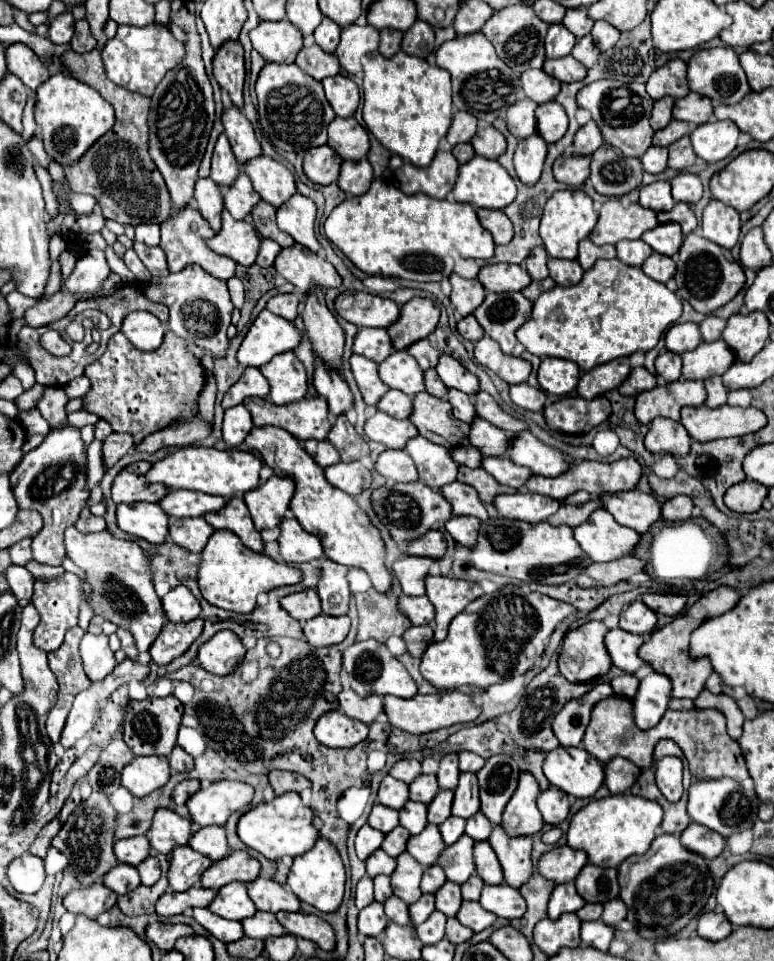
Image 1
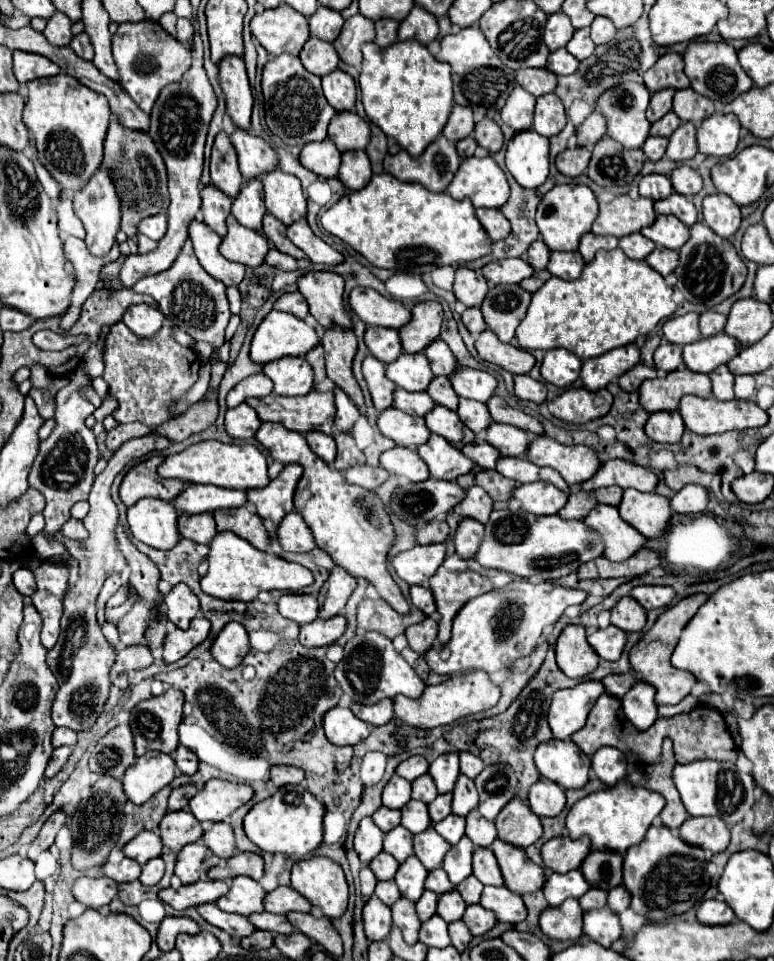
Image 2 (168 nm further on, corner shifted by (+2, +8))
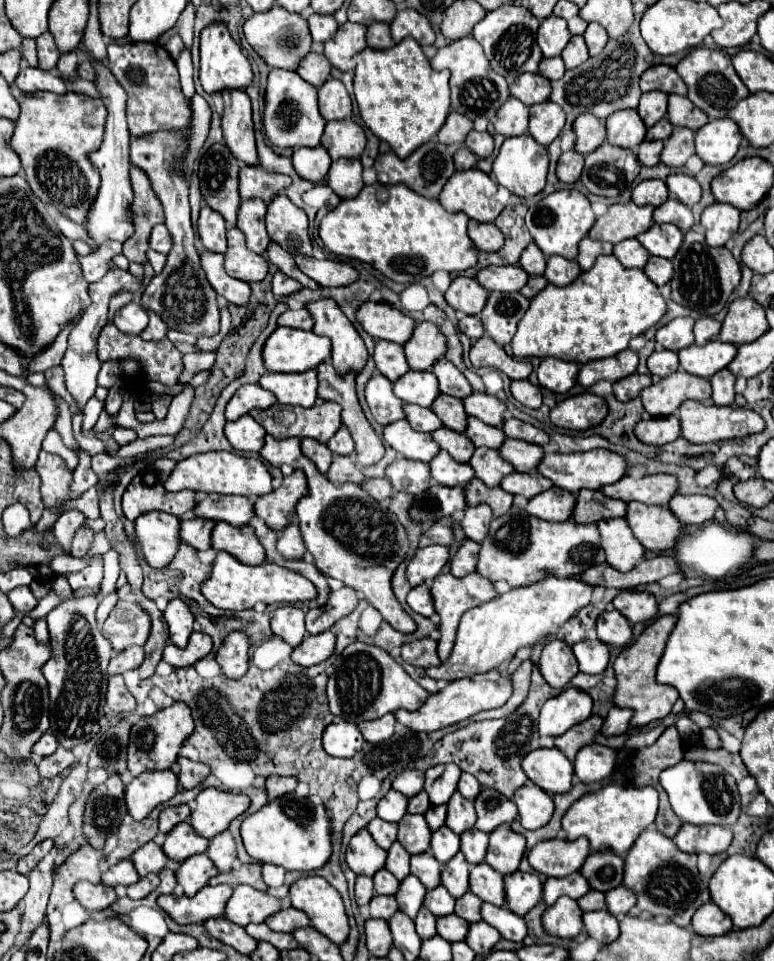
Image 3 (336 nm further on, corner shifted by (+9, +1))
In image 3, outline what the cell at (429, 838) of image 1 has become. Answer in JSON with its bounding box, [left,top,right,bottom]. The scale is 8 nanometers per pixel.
[410,851,440,889]

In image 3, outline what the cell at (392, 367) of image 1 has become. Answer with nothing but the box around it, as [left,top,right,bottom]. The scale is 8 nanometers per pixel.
[394,371,438,407]

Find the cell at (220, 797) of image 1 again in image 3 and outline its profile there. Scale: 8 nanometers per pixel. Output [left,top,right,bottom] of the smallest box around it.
[190,787,250,839]

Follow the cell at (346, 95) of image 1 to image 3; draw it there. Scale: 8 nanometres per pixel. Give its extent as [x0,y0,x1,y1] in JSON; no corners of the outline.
[318,77,352,119]

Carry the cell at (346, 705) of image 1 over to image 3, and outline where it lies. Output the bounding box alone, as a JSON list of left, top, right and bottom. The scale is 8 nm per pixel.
[358,713,396,743]

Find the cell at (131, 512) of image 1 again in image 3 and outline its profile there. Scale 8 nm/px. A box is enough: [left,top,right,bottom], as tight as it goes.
[136,511,180,567]

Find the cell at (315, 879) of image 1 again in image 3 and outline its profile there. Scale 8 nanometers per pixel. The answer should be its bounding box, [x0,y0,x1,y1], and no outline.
[290,877,350,943]

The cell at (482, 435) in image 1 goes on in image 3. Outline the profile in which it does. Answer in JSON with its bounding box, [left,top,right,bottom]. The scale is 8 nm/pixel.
[498,439,544,471]

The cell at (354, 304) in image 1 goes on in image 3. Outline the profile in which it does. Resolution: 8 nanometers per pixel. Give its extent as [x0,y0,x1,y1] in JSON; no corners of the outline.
[356,303,414,345]

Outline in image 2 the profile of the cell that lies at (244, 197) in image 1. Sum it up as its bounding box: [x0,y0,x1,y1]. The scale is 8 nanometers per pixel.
[231,180,265,230]

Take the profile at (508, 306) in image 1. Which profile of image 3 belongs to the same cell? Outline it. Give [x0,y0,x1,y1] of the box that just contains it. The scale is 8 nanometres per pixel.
[480,293,528,347]

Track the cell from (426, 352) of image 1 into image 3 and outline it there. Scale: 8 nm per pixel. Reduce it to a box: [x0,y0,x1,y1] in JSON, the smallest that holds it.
[432,359,472,397]

